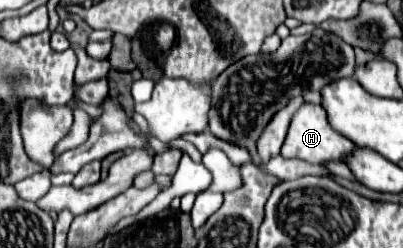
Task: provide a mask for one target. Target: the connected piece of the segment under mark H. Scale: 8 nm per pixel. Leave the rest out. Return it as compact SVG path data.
M305 102L291 118L291 126L287 130L287 138L285 138L281 154L283 154L283 158L301 158L311 164L321 164L323 160L341 160L353 148L355 148L355 144L349 138L345 138L343 134L335 132L329 126L327 114L319 104Z

